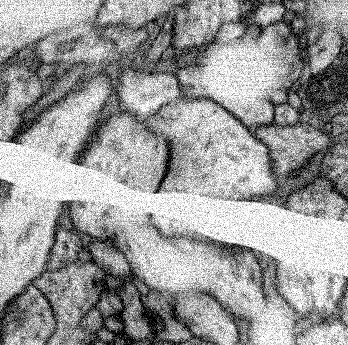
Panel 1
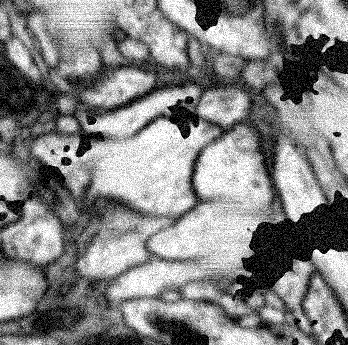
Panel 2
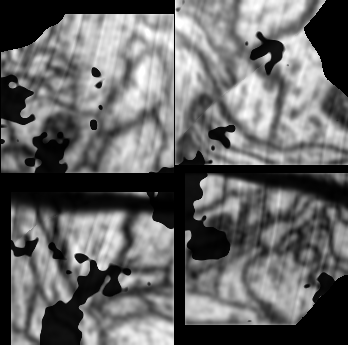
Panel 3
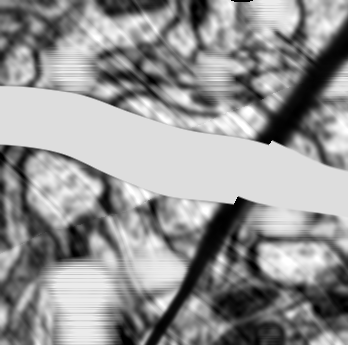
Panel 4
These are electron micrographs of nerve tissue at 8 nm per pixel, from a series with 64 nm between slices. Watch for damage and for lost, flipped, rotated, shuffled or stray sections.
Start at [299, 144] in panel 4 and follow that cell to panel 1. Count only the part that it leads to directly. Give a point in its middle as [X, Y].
[316, 209]

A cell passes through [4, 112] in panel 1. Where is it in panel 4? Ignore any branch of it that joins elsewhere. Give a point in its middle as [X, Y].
[17, 71]

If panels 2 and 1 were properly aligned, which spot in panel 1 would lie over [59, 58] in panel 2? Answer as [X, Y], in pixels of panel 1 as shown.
[290, 55]

